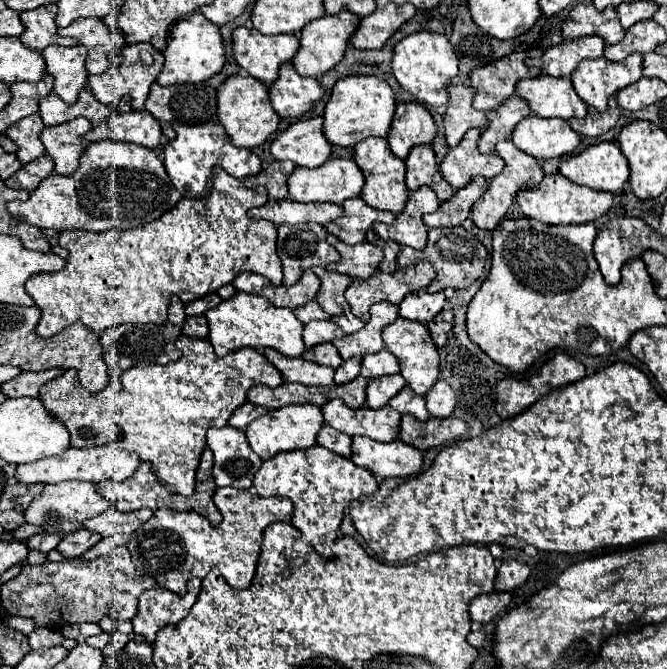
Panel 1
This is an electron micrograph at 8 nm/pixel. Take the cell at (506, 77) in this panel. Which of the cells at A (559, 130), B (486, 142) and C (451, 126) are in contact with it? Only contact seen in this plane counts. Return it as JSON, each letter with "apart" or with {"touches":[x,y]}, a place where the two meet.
{"A":"apart","B":{"touches":[501,104]},"C":{"touches":[473,98]}}

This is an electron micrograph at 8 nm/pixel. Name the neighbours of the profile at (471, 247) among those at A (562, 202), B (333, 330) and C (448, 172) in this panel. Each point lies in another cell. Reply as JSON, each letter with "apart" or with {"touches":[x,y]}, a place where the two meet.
{"A":"apart","B":"apart","C":"apart"}

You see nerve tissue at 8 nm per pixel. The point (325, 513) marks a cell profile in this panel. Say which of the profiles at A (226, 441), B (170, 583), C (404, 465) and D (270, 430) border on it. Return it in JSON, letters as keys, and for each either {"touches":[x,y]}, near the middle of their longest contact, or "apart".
{"A":{"touches":[256,473]},"B":{"touches":[277,495]},"C":{"touches":[362,467]},"D":{"touches":[290,450]}}

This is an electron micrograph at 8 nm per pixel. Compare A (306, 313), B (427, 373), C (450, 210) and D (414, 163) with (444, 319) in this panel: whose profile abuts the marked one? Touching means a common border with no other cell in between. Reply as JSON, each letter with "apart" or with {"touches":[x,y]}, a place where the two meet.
{"A":"apart","B":{"touches":[432,336]},"C":"apart","D":"apart"}

